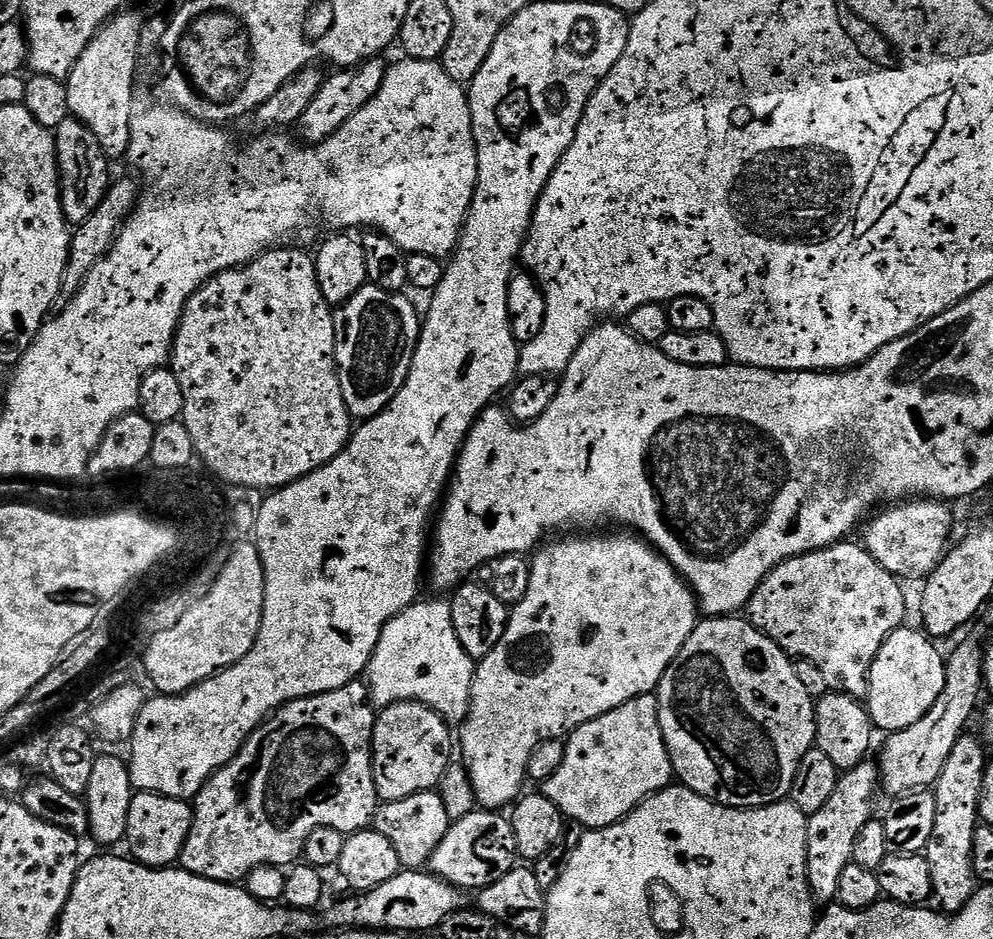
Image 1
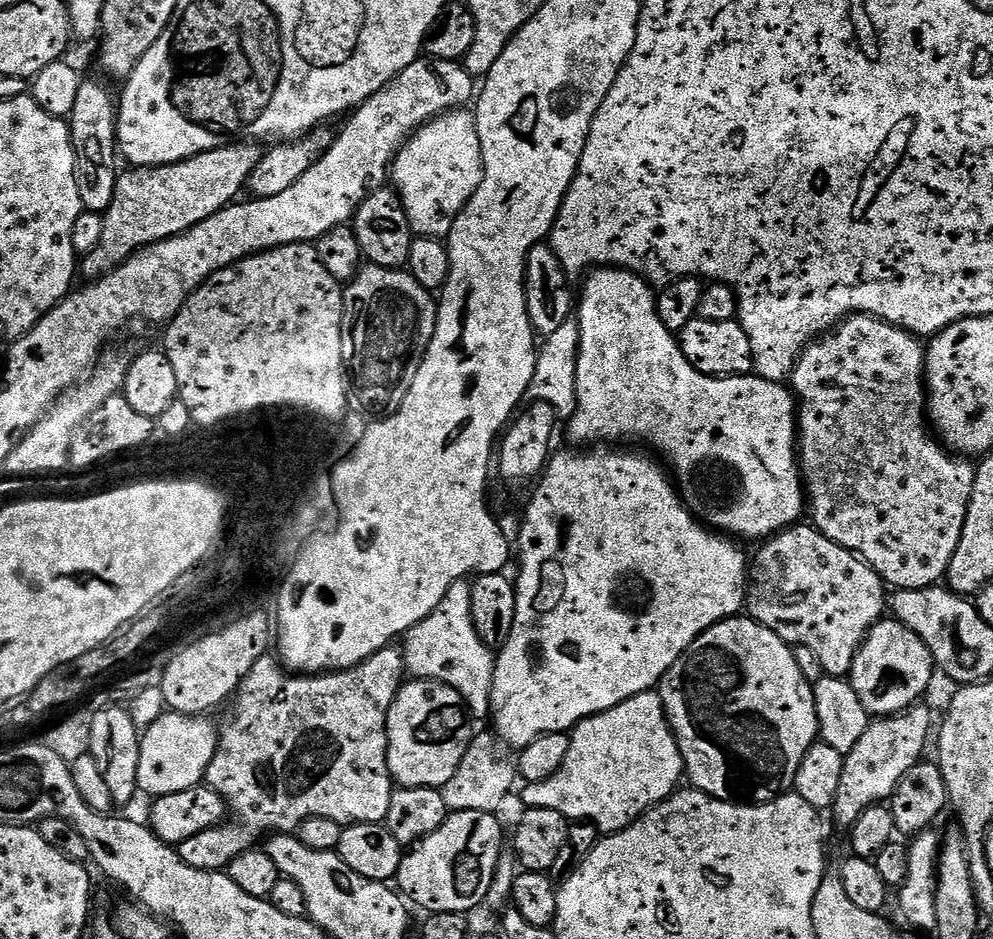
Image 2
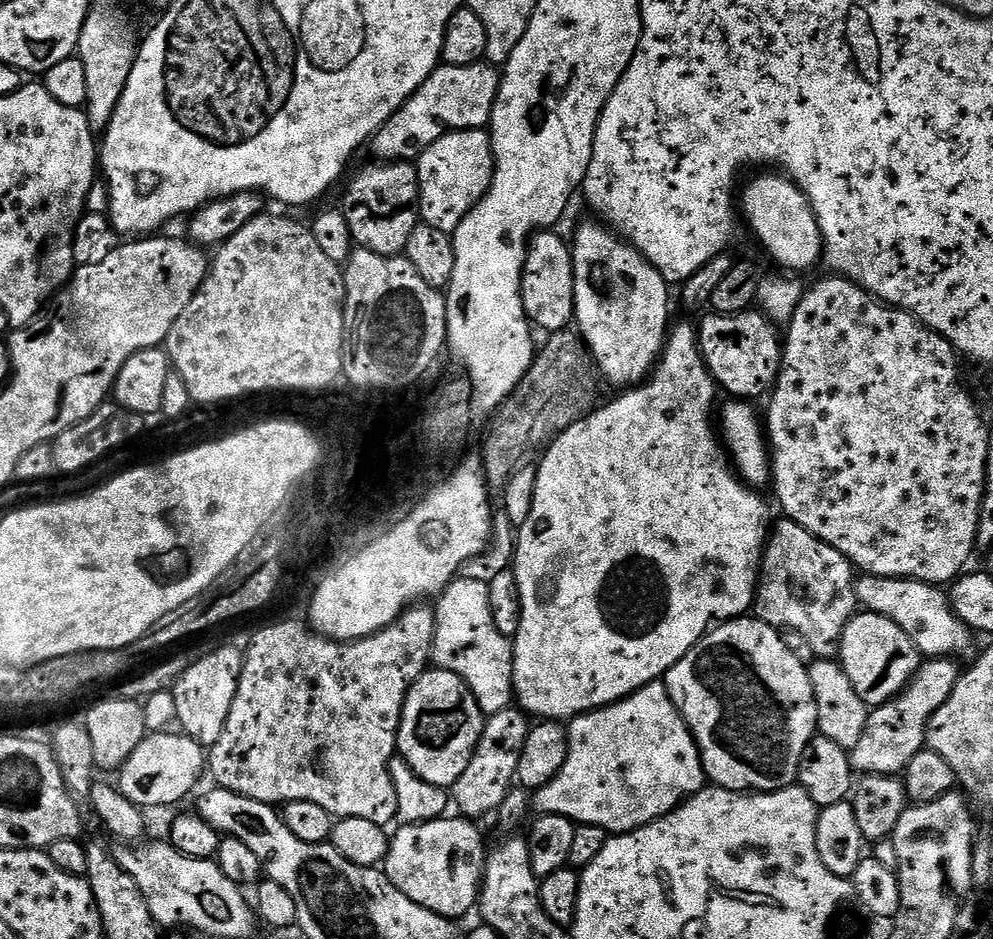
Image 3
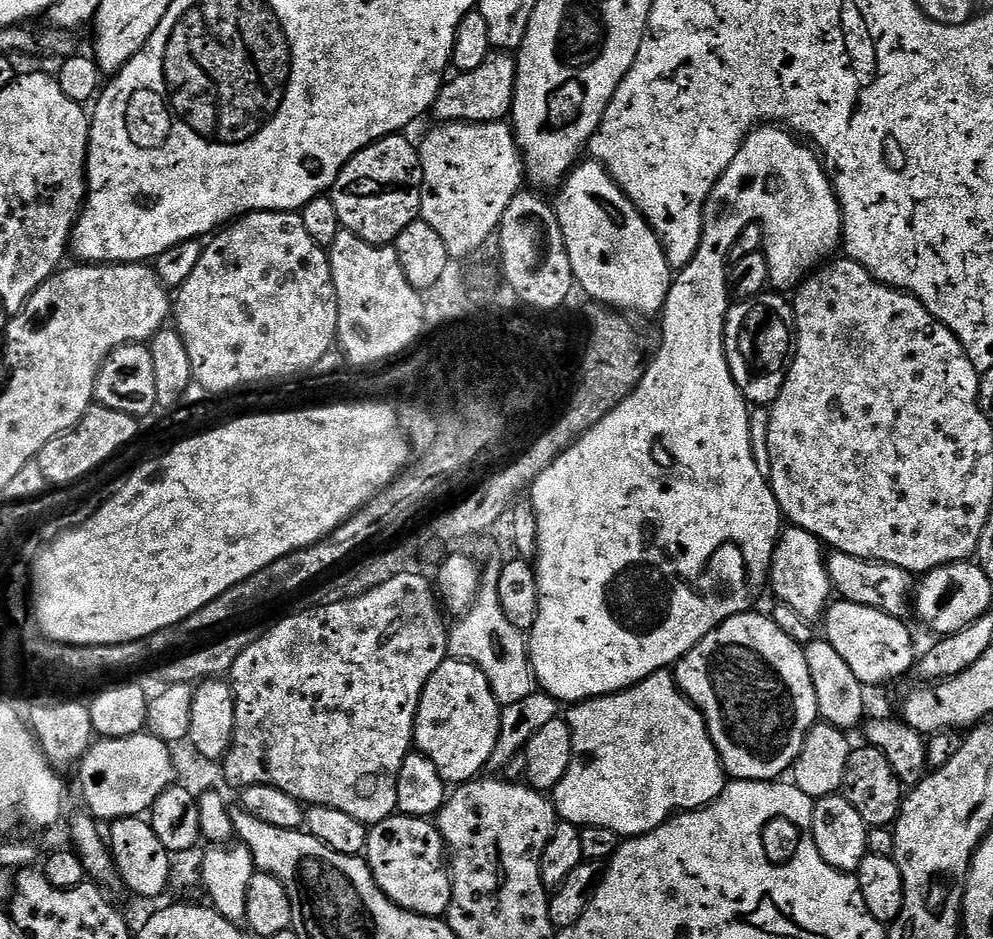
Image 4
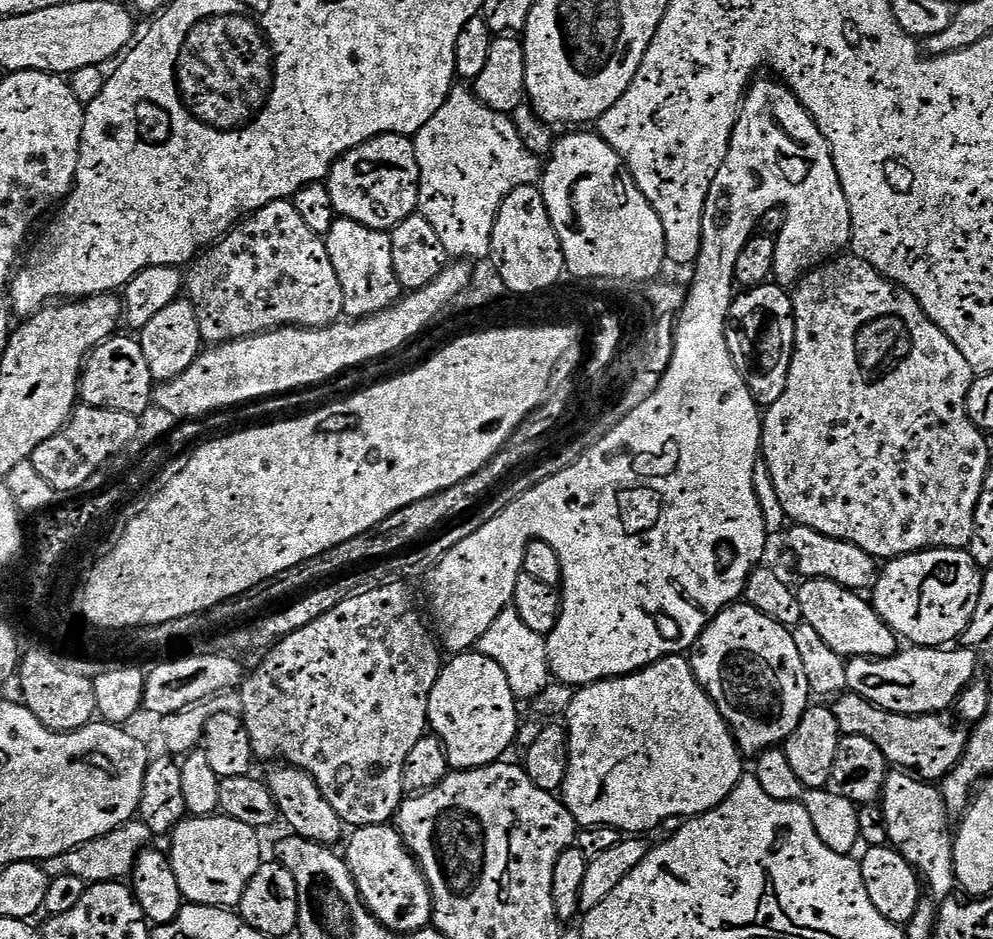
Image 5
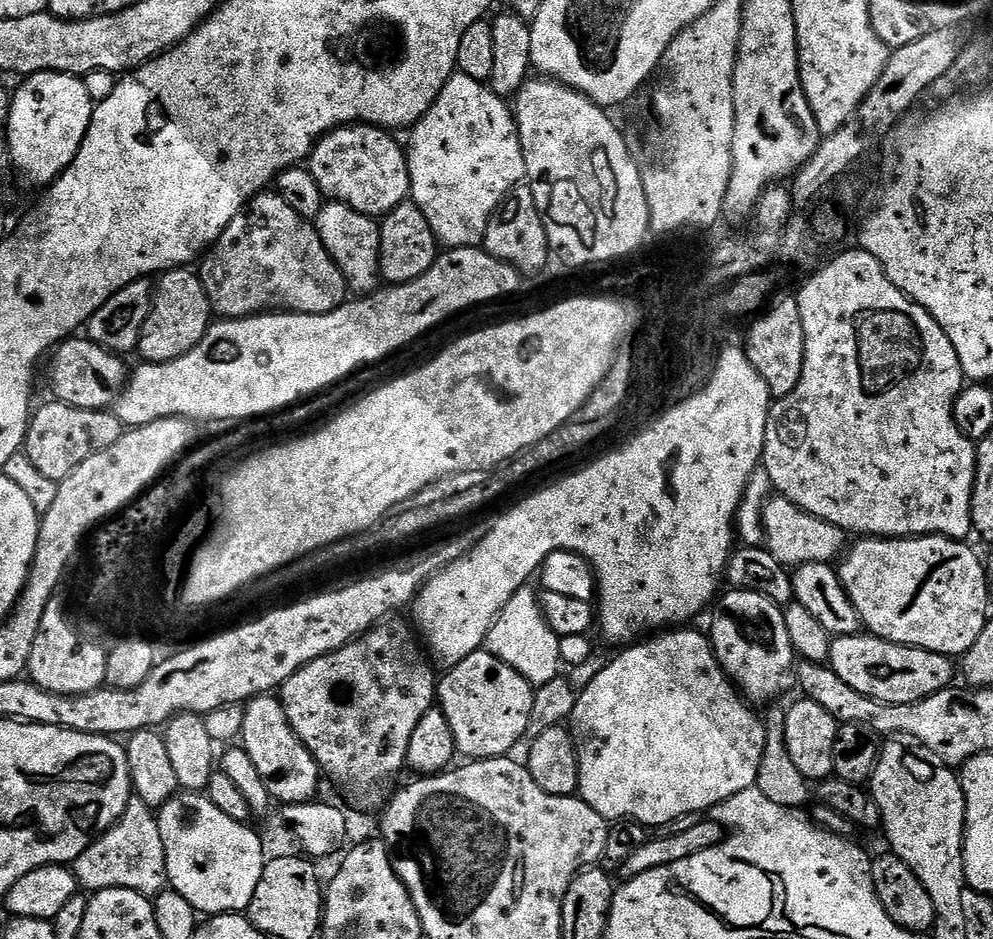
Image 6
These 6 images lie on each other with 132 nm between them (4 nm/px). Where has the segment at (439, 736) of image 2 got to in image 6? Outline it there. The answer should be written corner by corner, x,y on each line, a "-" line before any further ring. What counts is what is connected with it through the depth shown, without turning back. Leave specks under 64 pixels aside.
487,650
462,658
438,680
438,707
450,722
457,753
469,761
508,756
511,748
525,739
534,700
532,683

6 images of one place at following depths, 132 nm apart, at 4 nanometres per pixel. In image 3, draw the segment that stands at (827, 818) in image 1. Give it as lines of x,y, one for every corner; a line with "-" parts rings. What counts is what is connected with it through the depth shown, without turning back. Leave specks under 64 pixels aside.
928,658
912,676
908,687
885,704
877,704
869,711
866,730
858,746
850,749
852,767
857,773
869,776
894,776
903,773
914,754
925,751
928,723
932,715
950,698
959,682
962,668
952,658

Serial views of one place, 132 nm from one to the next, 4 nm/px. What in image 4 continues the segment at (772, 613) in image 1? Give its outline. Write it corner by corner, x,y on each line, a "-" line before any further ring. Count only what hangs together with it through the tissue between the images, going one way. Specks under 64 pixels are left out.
795,526
785,527
781,531
776,548
772,551
770,592
771,588
779,603
790,606
790,610
797,612
804,620
819,621
827,612
834,589
828,576
825,549
814,534

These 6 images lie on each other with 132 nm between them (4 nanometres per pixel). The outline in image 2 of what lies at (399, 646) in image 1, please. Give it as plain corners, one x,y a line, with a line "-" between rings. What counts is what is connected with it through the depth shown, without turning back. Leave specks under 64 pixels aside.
467,579
454,582
446,598
422,622
418,622
402,640
404,667
409,677
436,680
450,686
464,699
464,707
473,717
487,721
492,706
492,675
496,669
493,649
480,641
470,614
472,585

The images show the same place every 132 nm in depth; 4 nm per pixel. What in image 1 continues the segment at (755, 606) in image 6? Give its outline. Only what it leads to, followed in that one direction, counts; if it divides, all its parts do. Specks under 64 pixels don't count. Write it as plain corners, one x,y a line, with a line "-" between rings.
722,616
701,619
690,634
690,638
686,638
682,650
676,655
666,674
660,679
660,687
655,697
660,707
660,729
668,747
668,756
672,759
672,771
675,779
683,787
694,790
699,796
727,808
765,808
787,801
791,797
794,774
798,774
798,762
802,762
802,758
816,743
816,705
806,686
798,682
795,663
765,632
759,632
744,618

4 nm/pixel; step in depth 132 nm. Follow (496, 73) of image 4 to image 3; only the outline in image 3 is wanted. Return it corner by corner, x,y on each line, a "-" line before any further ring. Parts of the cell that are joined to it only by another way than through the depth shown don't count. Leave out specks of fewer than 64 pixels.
487,62
470,66
441,63
372,137
370,148
376,151
375,159
380,162
415,162
447,132
487,129
500,89
500,78
501,73

